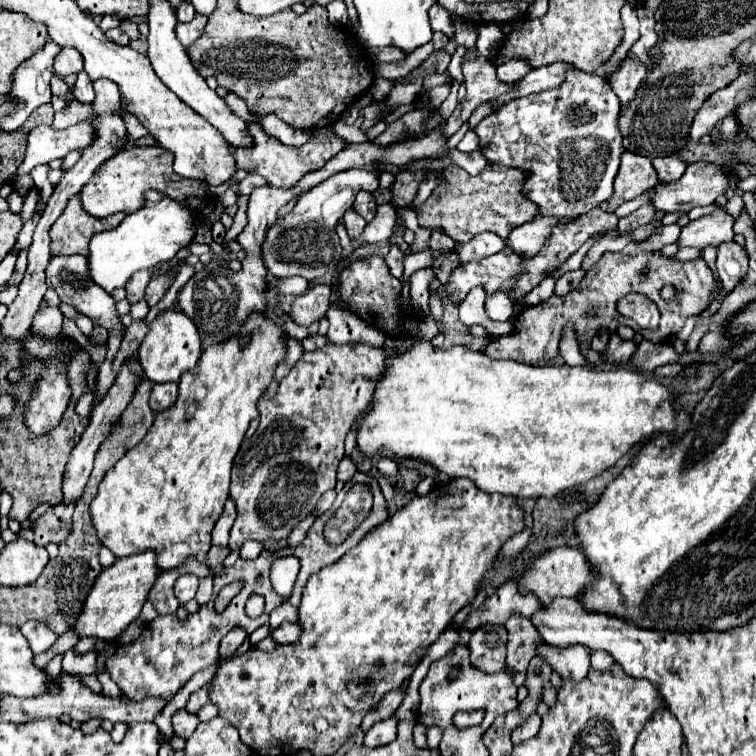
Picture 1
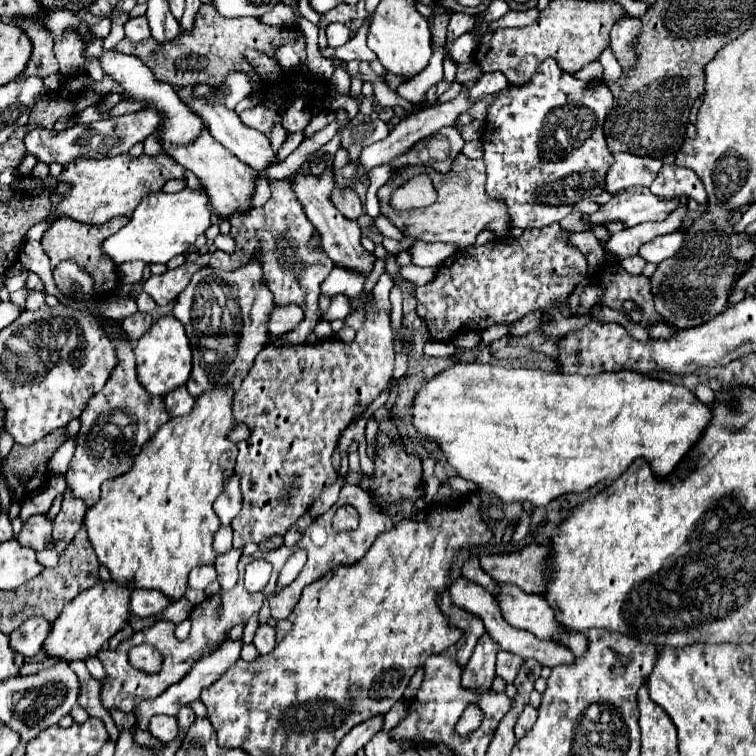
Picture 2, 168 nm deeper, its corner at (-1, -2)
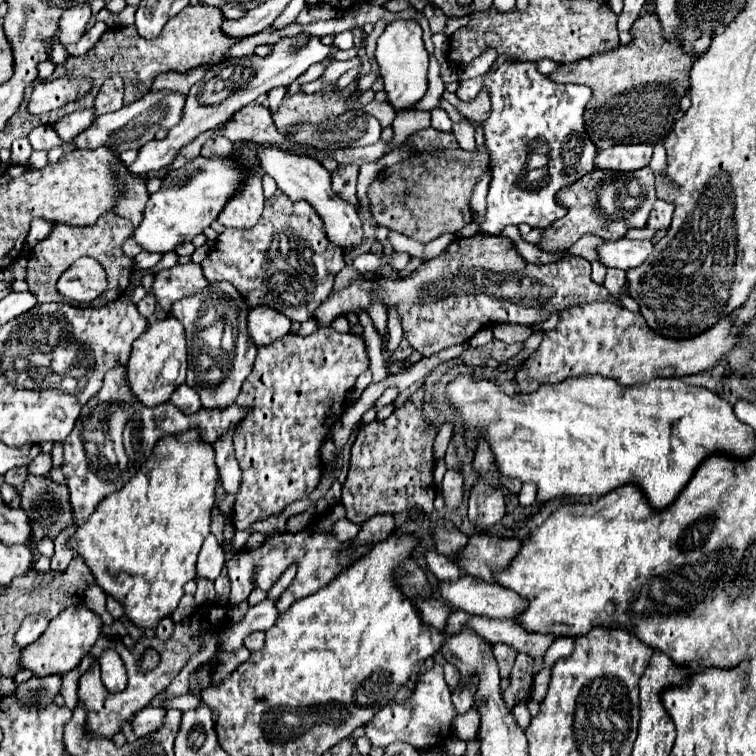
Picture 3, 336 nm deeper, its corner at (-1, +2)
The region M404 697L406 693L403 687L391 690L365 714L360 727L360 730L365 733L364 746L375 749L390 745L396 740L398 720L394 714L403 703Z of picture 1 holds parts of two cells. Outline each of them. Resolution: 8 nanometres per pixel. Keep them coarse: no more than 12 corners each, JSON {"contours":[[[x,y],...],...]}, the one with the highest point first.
{"contours":[[[403,687],[391,690],[365,714],[360,730],[394,717],[406,693]],[[387,718],[373,724],[363,745],[375,749],[392,744],[398,720]]]}

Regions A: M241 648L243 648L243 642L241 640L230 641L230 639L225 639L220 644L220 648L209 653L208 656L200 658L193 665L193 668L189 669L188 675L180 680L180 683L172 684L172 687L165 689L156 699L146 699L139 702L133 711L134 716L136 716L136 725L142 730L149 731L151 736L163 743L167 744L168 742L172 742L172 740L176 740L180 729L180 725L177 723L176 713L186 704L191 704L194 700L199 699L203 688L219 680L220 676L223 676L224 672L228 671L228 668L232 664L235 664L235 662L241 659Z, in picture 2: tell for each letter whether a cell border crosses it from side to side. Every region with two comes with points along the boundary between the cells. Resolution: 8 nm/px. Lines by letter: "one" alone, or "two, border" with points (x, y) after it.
A: two, border (175, 716), (166, 714), (154, 715), (148, 721), (149, 730)

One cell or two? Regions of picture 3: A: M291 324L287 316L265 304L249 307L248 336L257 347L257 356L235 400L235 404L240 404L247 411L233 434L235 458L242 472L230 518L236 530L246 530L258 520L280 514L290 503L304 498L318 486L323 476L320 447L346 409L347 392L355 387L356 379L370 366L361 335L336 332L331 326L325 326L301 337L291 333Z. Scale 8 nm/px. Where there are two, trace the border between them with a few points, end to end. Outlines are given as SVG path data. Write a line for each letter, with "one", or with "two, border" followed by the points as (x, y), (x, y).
A: two, border (290, 333), (281, 335), (269, 344), (257, 347)

